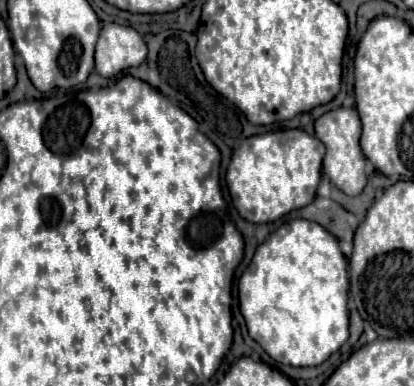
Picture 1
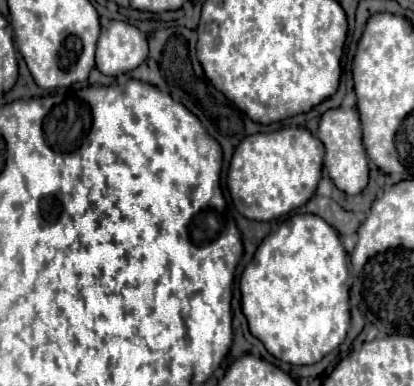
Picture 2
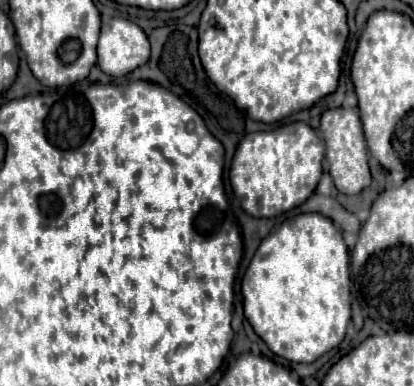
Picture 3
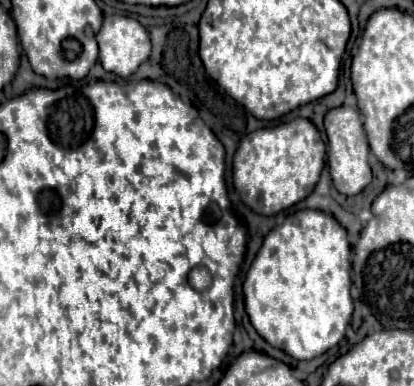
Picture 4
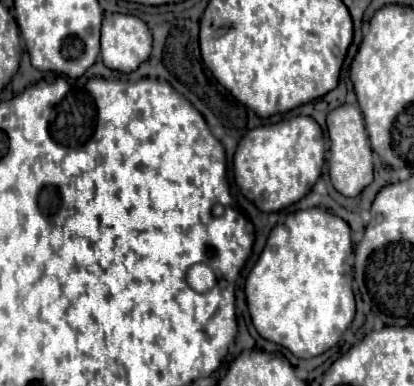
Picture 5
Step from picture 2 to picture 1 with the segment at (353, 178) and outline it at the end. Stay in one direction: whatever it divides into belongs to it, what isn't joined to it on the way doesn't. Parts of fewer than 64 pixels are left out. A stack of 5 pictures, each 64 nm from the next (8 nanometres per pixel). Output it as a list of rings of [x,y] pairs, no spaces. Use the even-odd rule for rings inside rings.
[[[340,106],[336,110],[330,110],[330,112],[322,114],[314,122],[314,130],[316,130],[316,136],[326,146],[326,154],[324,154],[324,162],[322,162],[324,174],[344,194],[348,194],[348,196],[360,194],[366,186],[366,170],[364,170],[366,158],[360,152],[360,144],[358,144],[358,140],[360,140],[360,116],[358,116],[356,108]]]

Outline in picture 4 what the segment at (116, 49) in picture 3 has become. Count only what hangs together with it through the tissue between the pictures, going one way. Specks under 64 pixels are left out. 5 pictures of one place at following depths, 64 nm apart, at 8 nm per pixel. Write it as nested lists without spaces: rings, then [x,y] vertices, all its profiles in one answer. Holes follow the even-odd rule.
[[[106,16],[98,32],[100,64],[116,76],[130,76],[150,56],[150,38],[144,26],[128,16]]]

